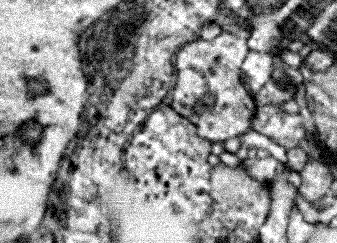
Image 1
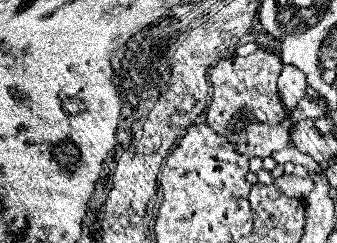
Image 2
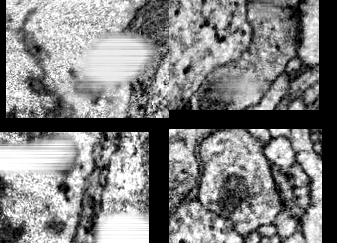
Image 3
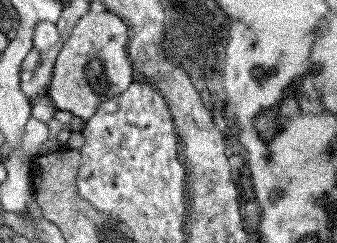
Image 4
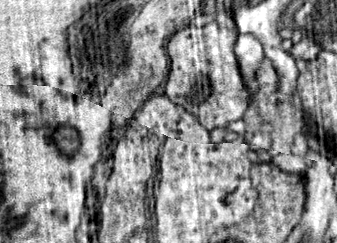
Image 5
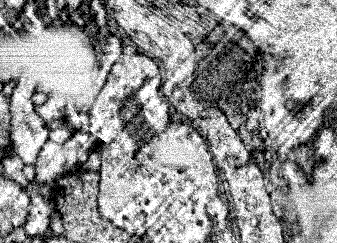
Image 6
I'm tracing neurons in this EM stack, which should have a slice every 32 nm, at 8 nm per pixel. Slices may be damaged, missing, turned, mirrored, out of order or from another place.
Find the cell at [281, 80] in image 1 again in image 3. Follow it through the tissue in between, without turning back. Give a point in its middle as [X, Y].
[298, 177]

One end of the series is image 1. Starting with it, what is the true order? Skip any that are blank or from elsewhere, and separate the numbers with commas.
1, 2, 5, 3, 4, 6

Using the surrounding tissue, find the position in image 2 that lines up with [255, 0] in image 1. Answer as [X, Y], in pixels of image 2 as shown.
[290, 17]

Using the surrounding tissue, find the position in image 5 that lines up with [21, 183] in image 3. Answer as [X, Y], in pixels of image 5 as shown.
[26, 170]

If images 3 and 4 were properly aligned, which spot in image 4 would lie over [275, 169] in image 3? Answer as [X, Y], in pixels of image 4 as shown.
[53, 55]

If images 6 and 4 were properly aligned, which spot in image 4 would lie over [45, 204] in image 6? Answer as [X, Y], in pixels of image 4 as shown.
[23, 180]

